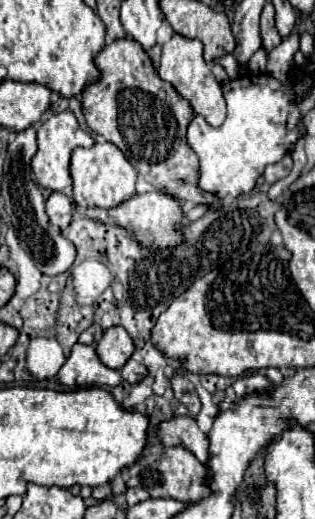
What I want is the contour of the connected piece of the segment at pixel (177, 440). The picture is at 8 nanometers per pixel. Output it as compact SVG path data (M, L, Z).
M175 416L159 426L163 446L183 446L191 450L201 464L209 462L209 438L203 434L191 416Z

